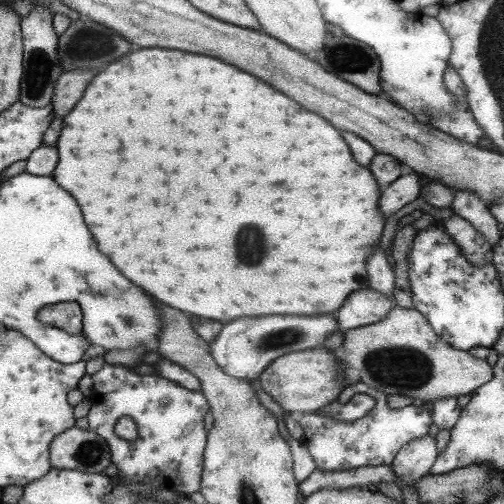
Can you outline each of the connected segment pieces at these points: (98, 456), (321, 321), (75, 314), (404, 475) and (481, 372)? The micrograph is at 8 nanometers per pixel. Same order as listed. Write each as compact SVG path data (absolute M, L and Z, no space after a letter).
M74 426L51 443L51 465L57 469L104 474L113 462L107 440L89 429Z
M332 316L238 318L230 324L224 324L224 330L210 344L210 348L215 362L227 375L250 381L260 377L276 358L323 345L326 337L336 331L339 331L339 326Z
M76 302L44 306L39 311L38 318L44 325L59 327L68 334L76 335L83 332L83 313Z
M432 436L418 438L399 450L392 462L396 482L411 485L414 481L430 474L430 468L438 458L437 440Z
M394 307L381 322L348 330L343 335L345 340L342 348L346 352L344 364L355 372L358 381L384 391L387 395L399 394L413 399L420 398L423 402L427 400L434 402L436 399L448 397L458 398L474 393L476 389L495 377L494 368L487 360L475 358L475 355L471 355L468 351L456 350L451 344L444 342L435 334L425 316L413 309Z

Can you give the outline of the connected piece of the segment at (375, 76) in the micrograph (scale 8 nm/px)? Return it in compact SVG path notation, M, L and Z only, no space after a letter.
M327 36L322 50L314 51L312 58L332 74L355 83L368 94L382 94L382 63L371 46L348 36Z

